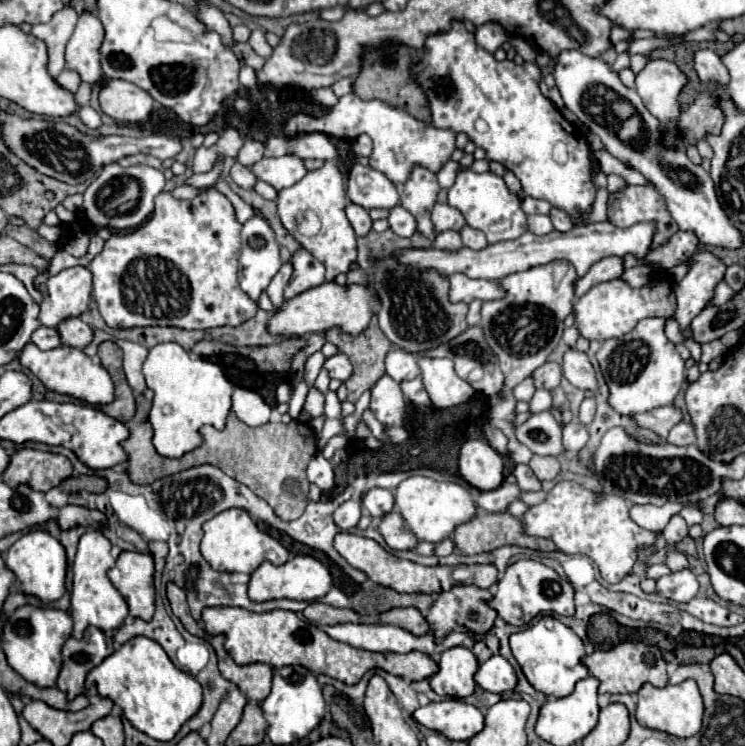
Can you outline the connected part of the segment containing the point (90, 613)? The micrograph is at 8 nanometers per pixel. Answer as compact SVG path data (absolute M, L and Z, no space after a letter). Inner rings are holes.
M88 529L78 543L78 553L74 559L74 579L72 579L72 593L70 593L70 615L74 619L72 637L82 639L86 627L94 625L102 631L114 631L122 625L128 615L128 605L124 597L116 591L116 587L108 579L108 569L114 567L114 557L110 555L110 541L104 537L100 529Z

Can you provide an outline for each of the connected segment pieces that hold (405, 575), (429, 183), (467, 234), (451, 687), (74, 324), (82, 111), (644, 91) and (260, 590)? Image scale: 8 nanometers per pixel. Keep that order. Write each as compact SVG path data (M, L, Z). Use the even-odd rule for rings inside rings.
M338 533L334 537L334 547L336 551L356 569L364 571L368 579L372 579L378 585L390 587L398 593L442 593L442 591L450 591L450 587L458 585L458 581L454 579L454 567L424 567L406 559L398 559L392 553L388 553L384 547L380 547L376 541L354 535L354 533Z
M416 167L410 173L410 179L404 183L400 205L408 209L416 219L416 229L428 239L434 239L434 225L430 221L430 211L436 203L436 195L440 191L440 185L436 181L436 175L432 171L426 171L424 167Z
M464 225L464 229L460 231L460 235L462 235L462 243L464 243L466 247L470 247L470 249L476 249L476 251L478 251L478 249L484 249L484 247L488 245L484 233L478 231L478 229L472 229L472 227L468 227L468 225Z
M452 647L442 653L438 663L438 673L430 677L430 687L444 697L464 699L470 697L476 689L474 673L480 663L476 655L466 647Z
M66 317L56 325L56 331L62 339L62 345L70 345L76 349L86 347L92 341L92 327L82 323L80 317Z
M90 105L80 107L80 109L78 109L78 117L80 117L80 119L82 119L82 123L84 123L86 127L90 127L90 129L98 129L98 127L102 125L100 115L98 115Z
M650 59L646 67L636 75L638 95L642 97L646 109L662 123L678 119L678 97L686 83L688 77L678 69L676 63L666 59Z
M296 555L294 559L286 561L284 565L276 567L268 561L264 561L252 575L248 583L248 597L252 601L270 601L270 599L296 599L296 601L316 601L324 597L332 587L330 571L314 557L310 555Z

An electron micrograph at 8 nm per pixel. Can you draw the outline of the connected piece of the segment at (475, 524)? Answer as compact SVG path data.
M478 513L478 515L474 515L474 519L458 525L454 529L452 541L460 555L476 555L476 553L484 553L484 551L494 551L504 545L520 545L520 547L528 547L528 549L536 549L536 551L554 551L556 549L554 543L548 539L526 535L522 531L522 523L508 513Z

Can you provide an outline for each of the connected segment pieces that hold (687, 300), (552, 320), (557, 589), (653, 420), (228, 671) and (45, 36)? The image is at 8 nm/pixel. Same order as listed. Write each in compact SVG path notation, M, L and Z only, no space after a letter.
M698 253L692 257L692 267L688 275L676 285L676 321L680 323L680 333L690 339L690 321L708 305L726 265L718 261L712 253Z
M552 261L542 267L530 267L530 271L520 271L500 281L506 297L484 301L482 305L480 327L484 329L486 343L498 355L500 369L506 375L504 389L498 395L498 403L490 409L490 425L500 429L508 437L508 455L514 463L528 463L532 453L514 437L512 419L516 417L516 399L512 395L512 387L516 387L520 381L532 375L534 369L546 363L548 355L558 345L564 331L564 319L572 313L574 279L576 271L572 263Z
M524 559L524 561L516 561L514 565L506 569L502 579L498 581L498 591L494 599L490 601L490 607L496 609L496 613L506 623L518 625L518 627L528 625L538 613L544 613L544 611L572 617L574 615L574 589L570 581L560 577L554 569L532 559Z
M666 405L666 407L658 407L658 409L652 409L652 411L646 411L642 415L634 415L634 419L636 419L638 425L652 429L658 437L666 439L670 429L678 421L682 421L682 411L678 407L674 407L674 405Z
M202 629L192 633L202 633L202 637L216 649L218 655L218 665L222 671L222 677L232 681L250 701L260 703L270 695L270 687L272 687L272 667L264 665L264 663L252 663L252 665L236 665L232 661L232 657L226 653L226 649L222 647L222 639L204 633Z
M64 7L52 15L52 19L44 25L34 25L32 35L42 39L48 47L48 75L58 77L64 69L64 49L76 27L78 15L72 7Z

